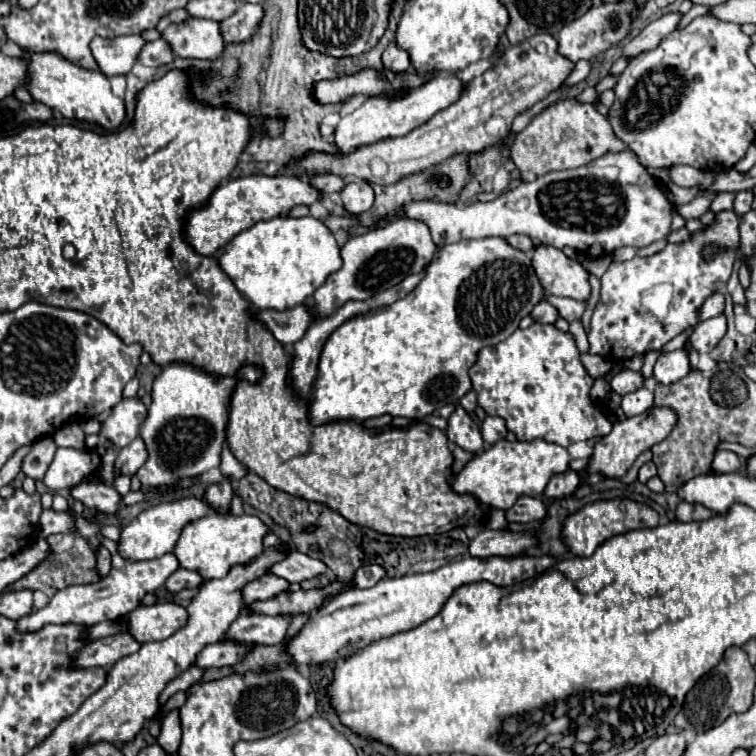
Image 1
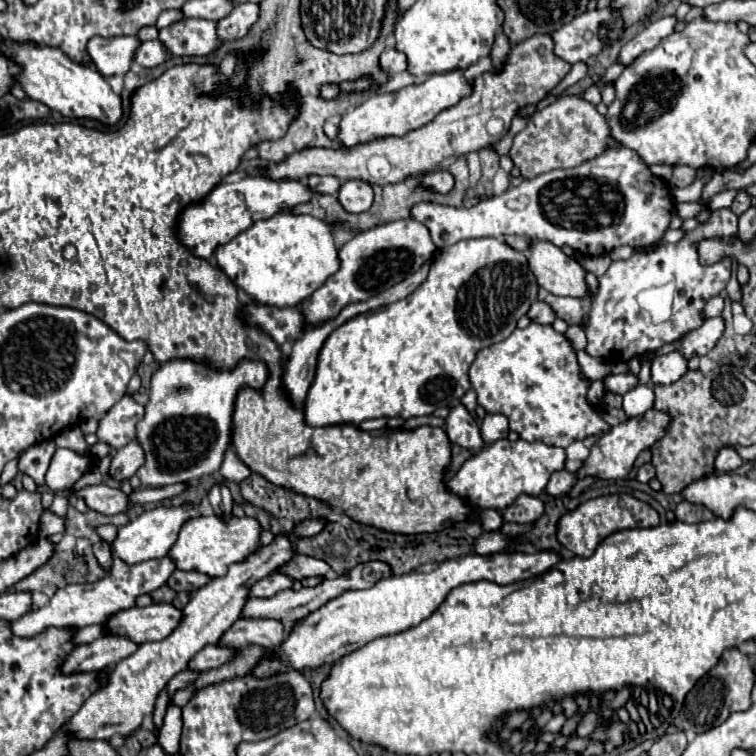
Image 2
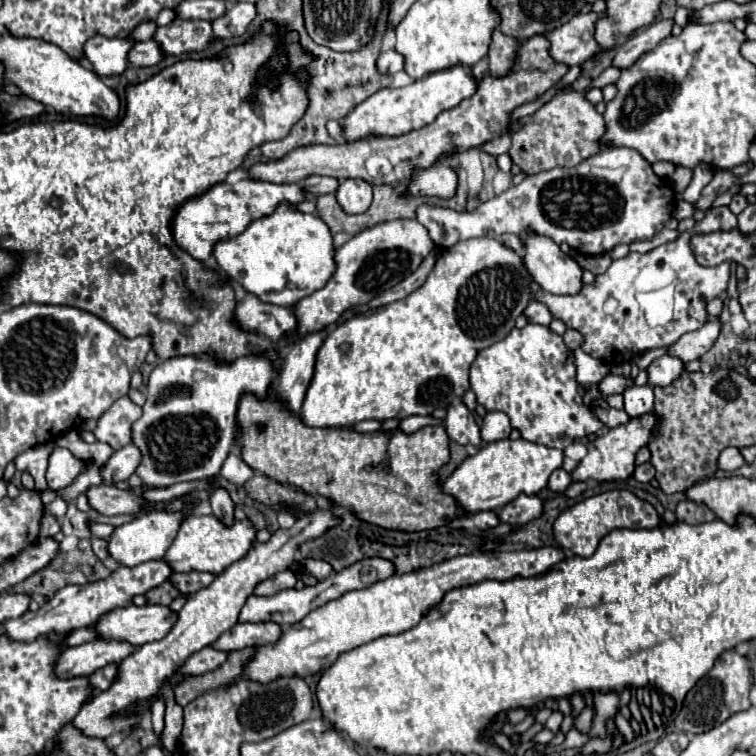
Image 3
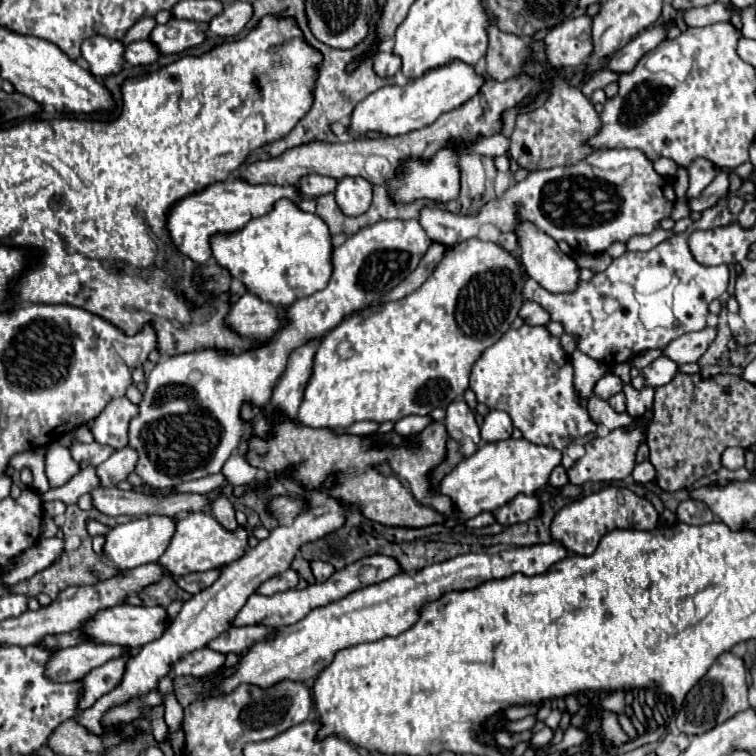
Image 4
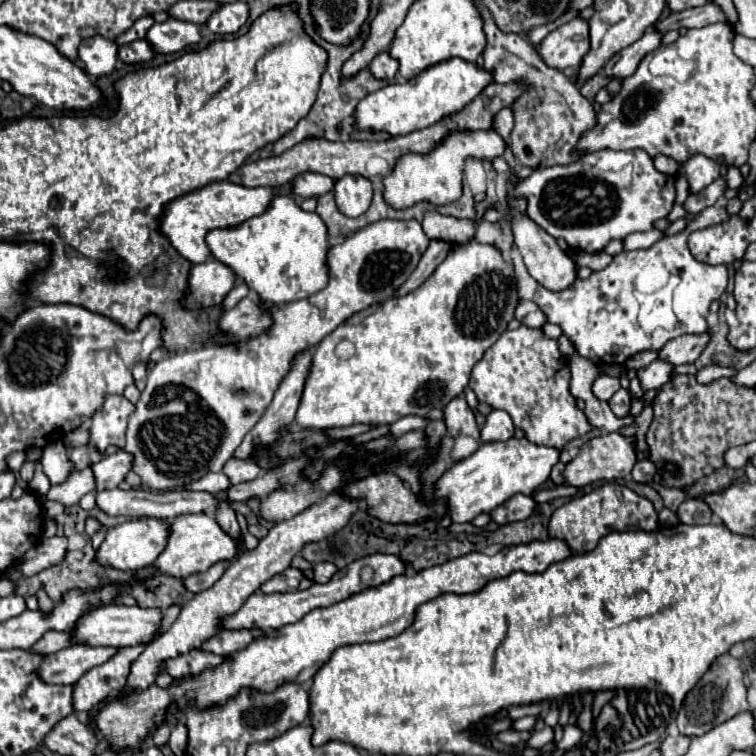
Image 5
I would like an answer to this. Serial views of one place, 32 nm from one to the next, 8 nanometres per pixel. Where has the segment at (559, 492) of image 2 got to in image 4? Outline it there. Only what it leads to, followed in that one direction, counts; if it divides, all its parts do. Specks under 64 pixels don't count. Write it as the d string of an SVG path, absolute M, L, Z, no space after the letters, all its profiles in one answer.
M560 464L560 466L556 466L556 470L550 474L550 486L552 486L554 490L560 490L560 488L564 488L566 484L568 484L568 474L566 474L564 466Z

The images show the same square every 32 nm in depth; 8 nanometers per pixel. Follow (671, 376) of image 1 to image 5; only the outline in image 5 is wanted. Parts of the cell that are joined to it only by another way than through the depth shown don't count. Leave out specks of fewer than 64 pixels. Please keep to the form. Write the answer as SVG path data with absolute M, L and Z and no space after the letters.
M658 358L654 360L650 366L646 368L640 368L638 370L638 378L642 382L642 388L644 390L658 390L660 386L664 386L666 382L670 382L670 376L672 376L672 370L674 370L674 364Z

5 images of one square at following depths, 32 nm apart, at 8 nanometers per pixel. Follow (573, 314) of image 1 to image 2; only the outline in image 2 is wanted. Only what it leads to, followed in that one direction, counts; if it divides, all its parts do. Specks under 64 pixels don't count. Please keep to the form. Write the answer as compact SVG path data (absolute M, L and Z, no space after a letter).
M726 208L714 210L706 224L700 224L696 230L686 232L680 242L664 244L650 254L636 252L630 260L612 262L608 272L598 278L600 288L594 300L590 296L562 298L548 294L546 290L540 292L540 300L550 304L556 316L566 320L568 324L582 324L584 314L590 314L590 324L584 328L588 338L586 352L608 362L628 362L634 356L662 348L664 344L680 338L682 334L694 330L696 326L700 326L700 322L704 322L702 308L706 300L724 292L732 270L732 256L726 256L710 266L700 264L698 244L706 238L736 238L736 234L738 216Z

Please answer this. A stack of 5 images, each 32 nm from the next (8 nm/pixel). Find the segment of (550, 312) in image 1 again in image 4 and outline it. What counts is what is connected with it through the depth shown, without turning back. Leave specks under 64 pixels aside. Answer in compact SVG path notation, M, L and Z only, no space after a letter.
M532 300L522 306L520 318L524 318L524 322L532 326L546 326L550 322L550 314L538 302L532 302Z

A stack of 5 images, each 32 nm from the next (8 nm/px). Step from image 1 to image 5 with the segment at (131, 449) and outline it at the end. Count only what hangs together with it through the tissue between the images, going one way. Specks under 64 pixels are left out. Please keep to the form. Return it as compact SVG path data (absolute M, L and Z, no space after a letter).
M118 450L112 456L104 458L102 462L94 464L94 478L96 478L96 490L106 490L106 488L116 488L126 474L132 470L132 460L134 456L126 450Z

